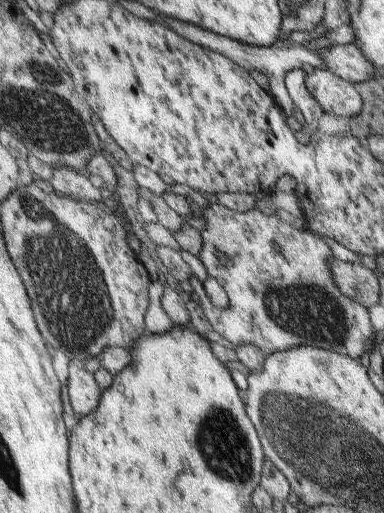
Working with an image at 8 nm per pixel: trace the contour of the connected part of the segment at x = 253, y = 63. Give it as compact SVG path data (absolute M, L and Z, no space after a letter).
M161 16L161 18L163 18L165 22L169 22L169 24L171 24L171 28L173 30L177 30L181 36L187 37L187 40L193 40L195 44L200 44L204 47L215 49L217 52L231 57L244 69L257 70L259 72L265 73L268 78L268 90L274 94L275 100L278 101L282 110L286 112L287 116L293 115L294 104L288 95L287 89L284 88L284 74L289 69L299 69L300 64L305 64L305 62L310 64L314 69L324 68L323 61L318 57L318 52L305 50L305 48L299 46L298 42L294 42L292 47L287 49L278 49L273 46L258 47L214 33L206 28L199 28L199 26L195 26L195 24L189 24L189 22L181 22L181 20L177 20L177 18L169 18L169 16Z

